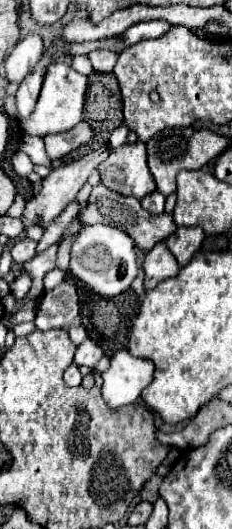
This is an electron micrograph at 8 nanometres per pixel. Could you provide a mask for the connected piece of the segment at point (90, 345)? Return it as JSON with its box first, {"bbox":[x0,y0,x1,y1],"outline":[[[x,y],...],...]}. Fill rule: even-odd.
{"bbox":[74,338,102,368],"outline":[[[86,338],[78,348],[76,348],[76,354],[74,354],[74,362],[78,366],[88,366],[88,368],[94,368],[96,362],[102,358],[102,350],[98,344],[94,344],[90,338]]]}

